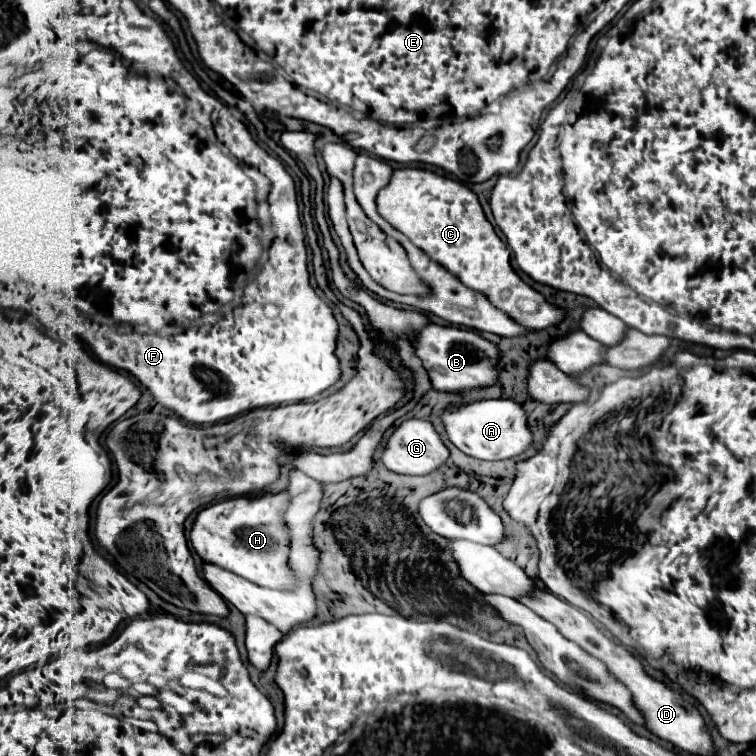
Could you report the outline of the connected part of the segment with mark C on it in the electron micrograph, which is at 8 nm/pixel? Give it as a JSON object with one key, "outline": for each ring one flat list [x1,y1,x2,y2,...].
{"outline":[[398,168,388,186,378,192,378,212,400,232,404,232,432,260,456,274,462,284,484,292,488,300,512,316,516,322,542,330,556,326,566,318,566,312,548,302,540,292,528,286,510,266,508,244,496,234,486,220,478,196,458,180,440,176,424,168]]}

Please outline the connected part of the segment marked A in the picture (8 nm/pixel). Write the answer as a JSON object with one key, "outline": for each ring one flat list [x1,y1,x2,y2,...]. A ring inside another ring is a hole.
{"outline":[[482,400,442,414,450,442,464,454,480,460,506,460,522,454,532,442,532,430,522,404,514,400]]}

